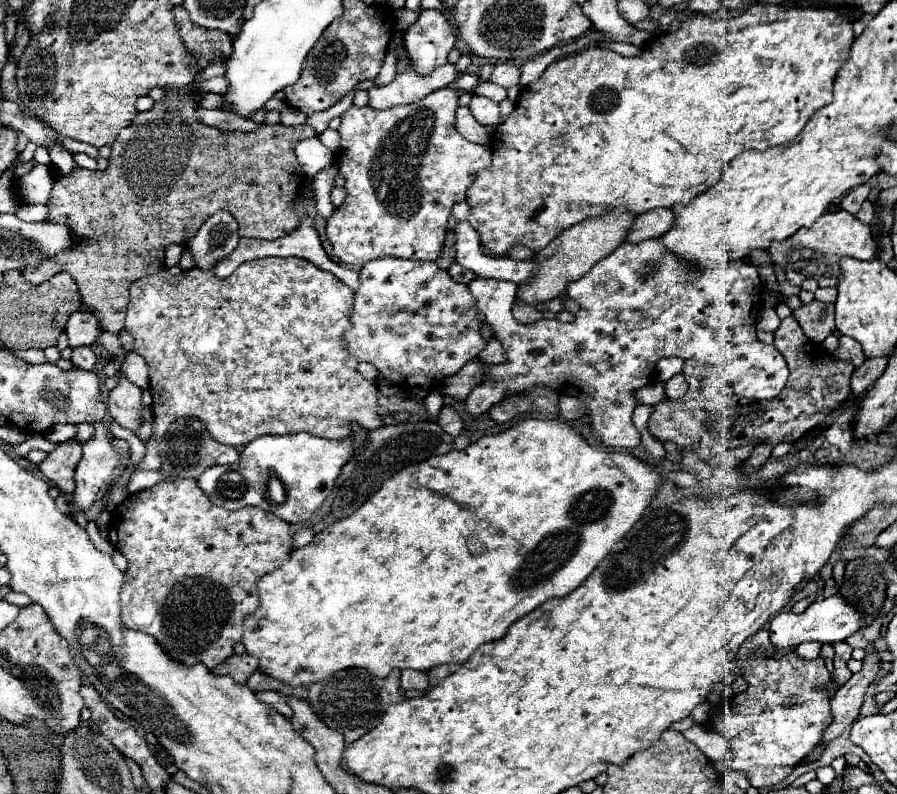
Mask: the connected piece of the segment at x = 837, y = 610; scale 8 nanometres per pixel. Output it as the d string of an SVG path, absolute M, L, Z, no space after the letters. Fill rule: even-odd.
M840 595L820 599L812 603L804 613L778 613L772 623L770 623L770 641L774 645L774 653L786 647L796 647L806 641L818 641L818 643L836 643L836 641L846 641L850 635L854 635L862 625L864 625L864 615L850 605L846 599Z

